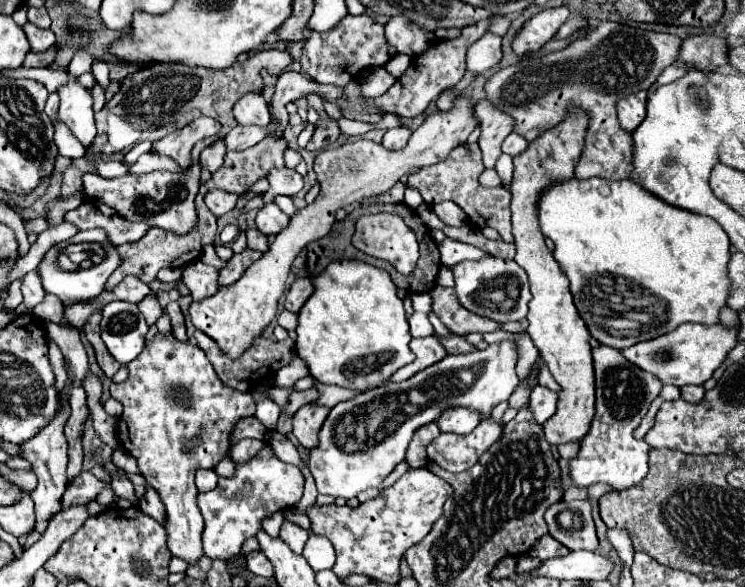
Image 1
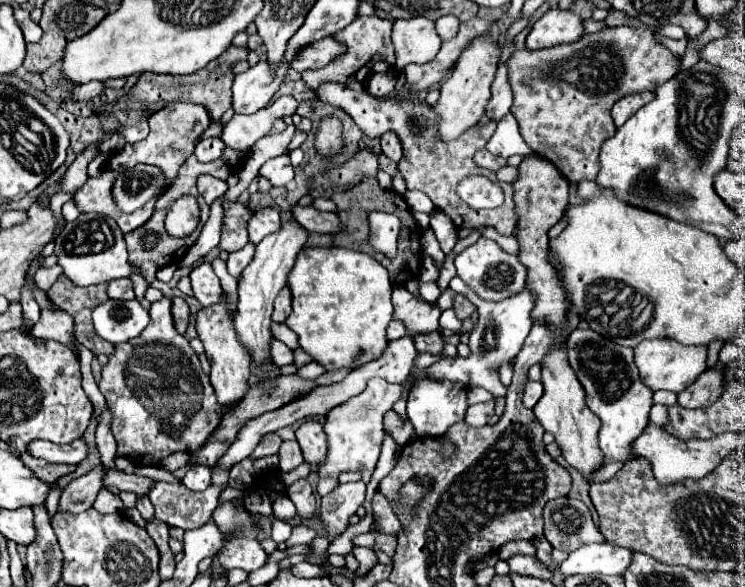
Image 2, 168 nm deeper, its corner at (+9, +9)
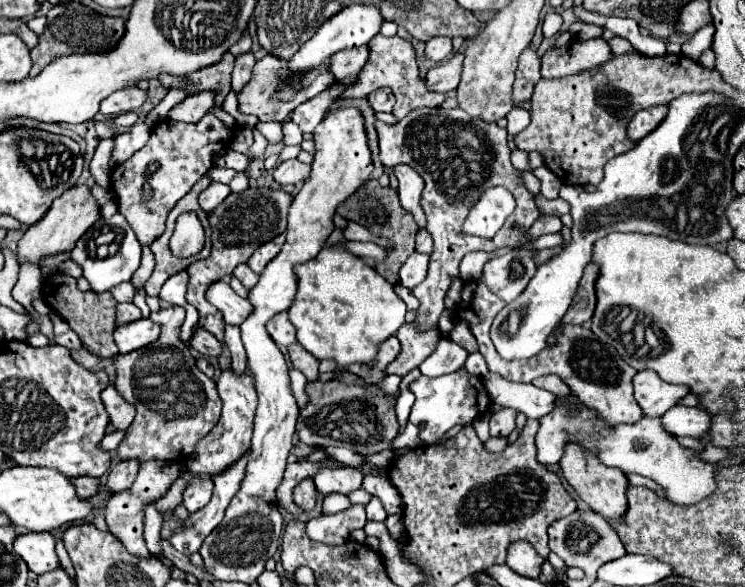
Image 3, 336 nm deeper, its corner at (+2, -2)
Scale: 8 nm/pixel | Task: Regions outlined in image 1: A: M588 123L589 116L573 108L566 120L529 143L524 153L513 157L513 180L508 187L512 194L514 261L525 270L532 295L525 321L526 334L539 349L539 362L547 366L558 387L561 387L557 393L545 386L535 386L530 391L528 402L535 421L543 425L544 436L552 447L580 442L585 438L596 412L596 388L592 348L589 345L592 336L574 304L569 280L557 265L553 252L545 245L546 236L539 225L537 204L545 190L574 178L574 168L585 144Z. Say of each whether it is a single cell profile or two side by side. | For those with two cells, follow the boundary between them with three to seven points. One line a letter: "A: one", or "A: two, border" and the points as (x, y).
A: two, border (558, 393), (556, 411), (541, 424)

